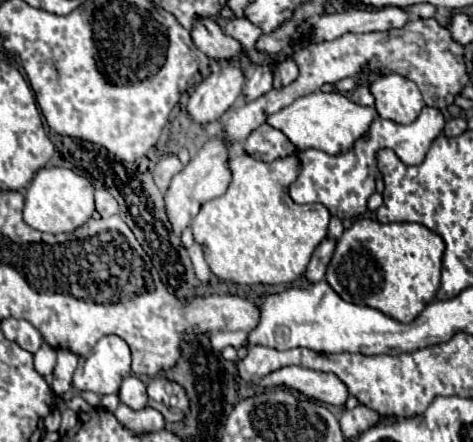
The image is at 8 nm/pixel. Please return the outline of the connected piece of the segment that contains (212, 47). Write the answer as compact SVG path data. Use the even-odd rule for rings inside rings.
M198 18L190 36L196 48L206 56L216 60L240 60L240 68L246 68L246 60L242 60L242 46L238 44L238 40L224 34L212 18Z

